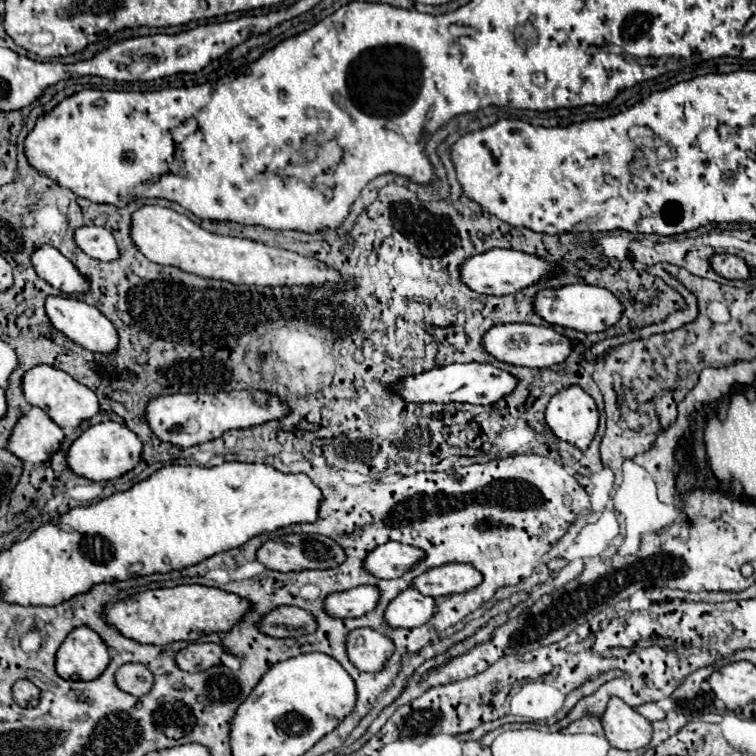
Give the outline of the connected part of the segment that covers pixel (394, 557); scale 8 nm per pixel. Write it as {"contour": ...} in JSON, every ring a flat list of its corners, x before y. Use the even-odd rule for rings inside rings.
{"contour":[[388,541,372,549,372,553,368,553,362,565,368,573,372,573,378,579,396,579,402,577,422,557,424,553,418,547]]}

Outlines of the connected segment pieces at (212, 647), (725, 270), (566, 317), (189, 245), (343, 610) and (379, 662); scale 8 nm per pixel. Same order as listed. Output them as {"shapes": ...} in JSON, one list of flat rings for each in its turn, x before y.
{"shapes":[[[190,643,188,647,178,651,176,665,188,673,206,671,212,665,220,663,222,653,224,653,224,649,216,643]],[[712,255,710,257,710,265,714,267,714,271,726,279,746,279,750,277,750,267,736,255]],[[576,283,576,285,558,287,558,289,538,291,534,297,534,313,550,325,562,325,562,327,584,331,584,333,596,333,612,327,620,319,622,305,608,289]],[[144,205,132,213,130,237,138,251,142,251,150,261,160,265,172,265,182,271,208,277,224,279,230,283,246,285,330,285,342,287,342,279,330,267,316,259,302,257,298,253,268,247,252,239,224,237,210,233,196,225,188,215,176,213,170,207]],[[360,585,348,591,330,593,324,599,324,611,336,619,362,617,368,611,372,611,376,603,378,603,378,589,370,585]],[[362,627,348,633,346,651,352,665,360,671,380,671,388,655,394,651,394,645,382,631]]]}

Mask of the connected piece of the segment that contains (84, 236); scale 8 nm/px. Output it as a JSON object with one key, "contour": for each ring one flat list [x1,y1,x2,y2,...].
{"contour":[[80,227,74,231,74,241,86,255,94,259,114,261,118,257,114,235,106,227]]}

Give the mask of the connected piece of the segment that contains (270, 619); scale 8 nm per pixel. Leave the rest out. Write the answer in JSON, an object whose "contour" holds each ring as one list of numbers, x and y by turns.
{"contour":[[280,607,272,609,258,621,260,633,268,633,270,637,300,637,312,633,316,629,314,617,300,607]]}

